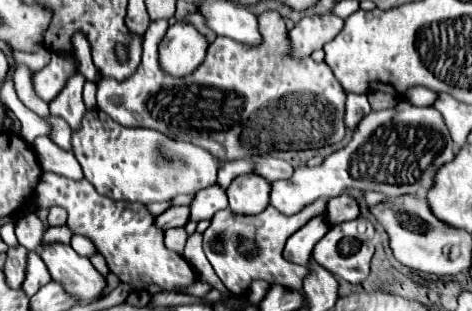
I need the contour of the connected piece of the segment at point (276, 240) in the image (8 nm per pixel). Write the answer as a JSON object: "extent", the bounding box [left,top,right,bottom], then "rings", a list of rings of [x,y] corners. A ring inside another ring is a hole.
{"extent":[203,199,325,295],"rings":[[[317,199],[297,215],[283,215],[271,205],[257,215],[237,215],[231,209],[223,209],[215,213],[210,226],[203,233],[203,251],[209,263],[215,267],[215,273],[223,285],[235,295],[243,295],[253,281],[267,281],[269,285],[279,283],[291,291],[301,289],[301,283],[309,275],[309,269],[283,259],[281,253],[285,241],[303,225],[307,225],[307,221],[321,215],[325,211],[325,205],[325,199]]]}

